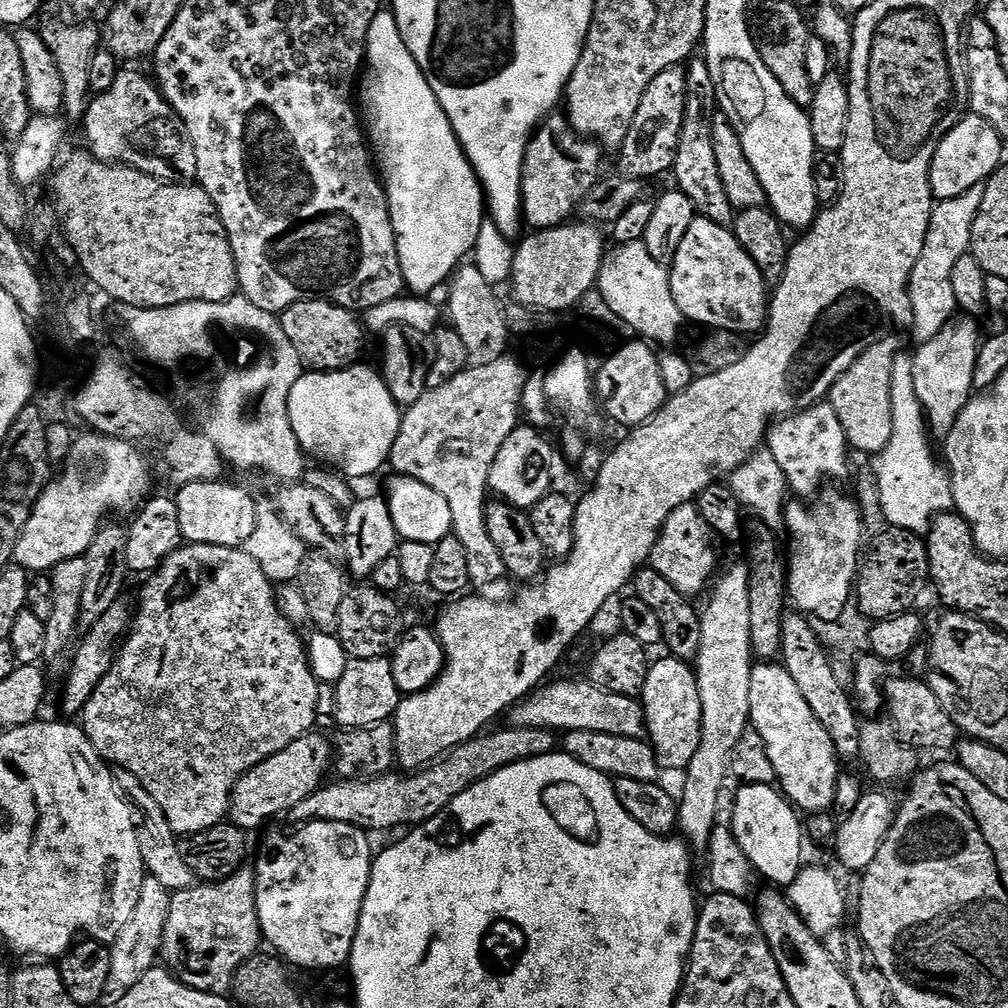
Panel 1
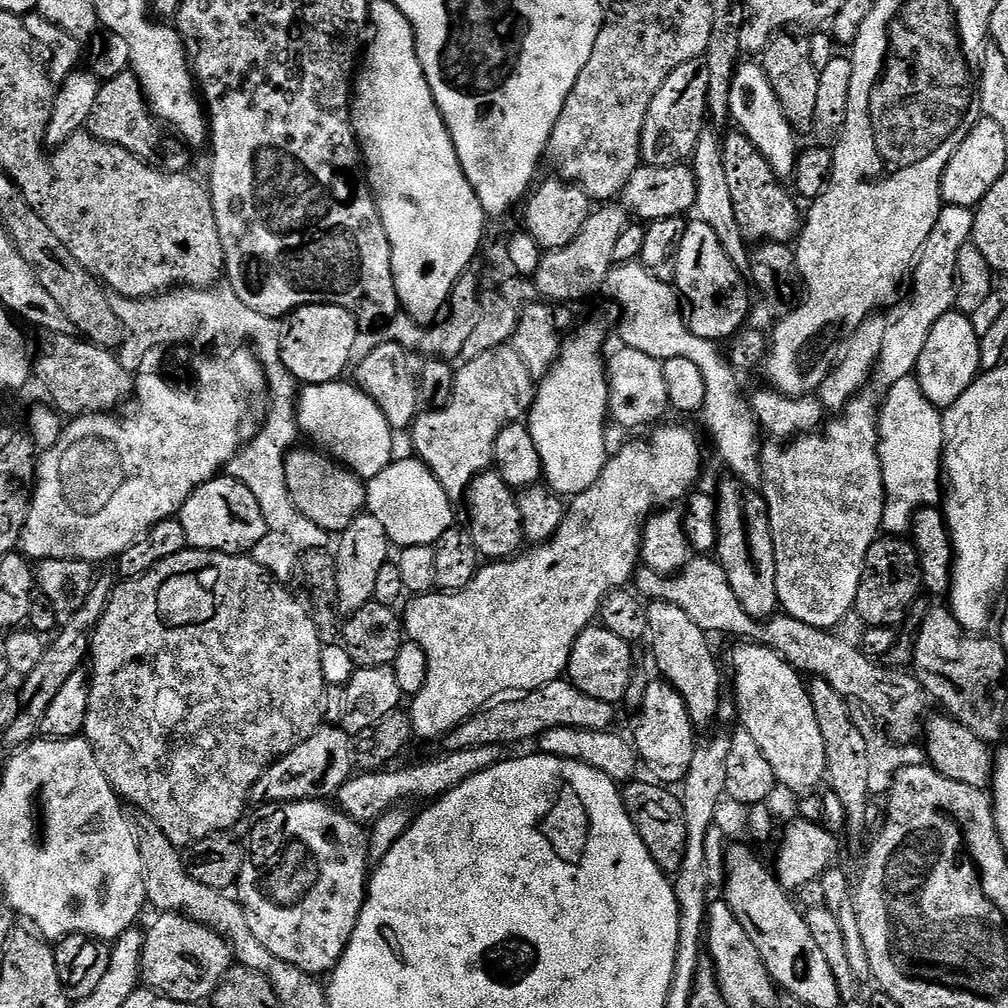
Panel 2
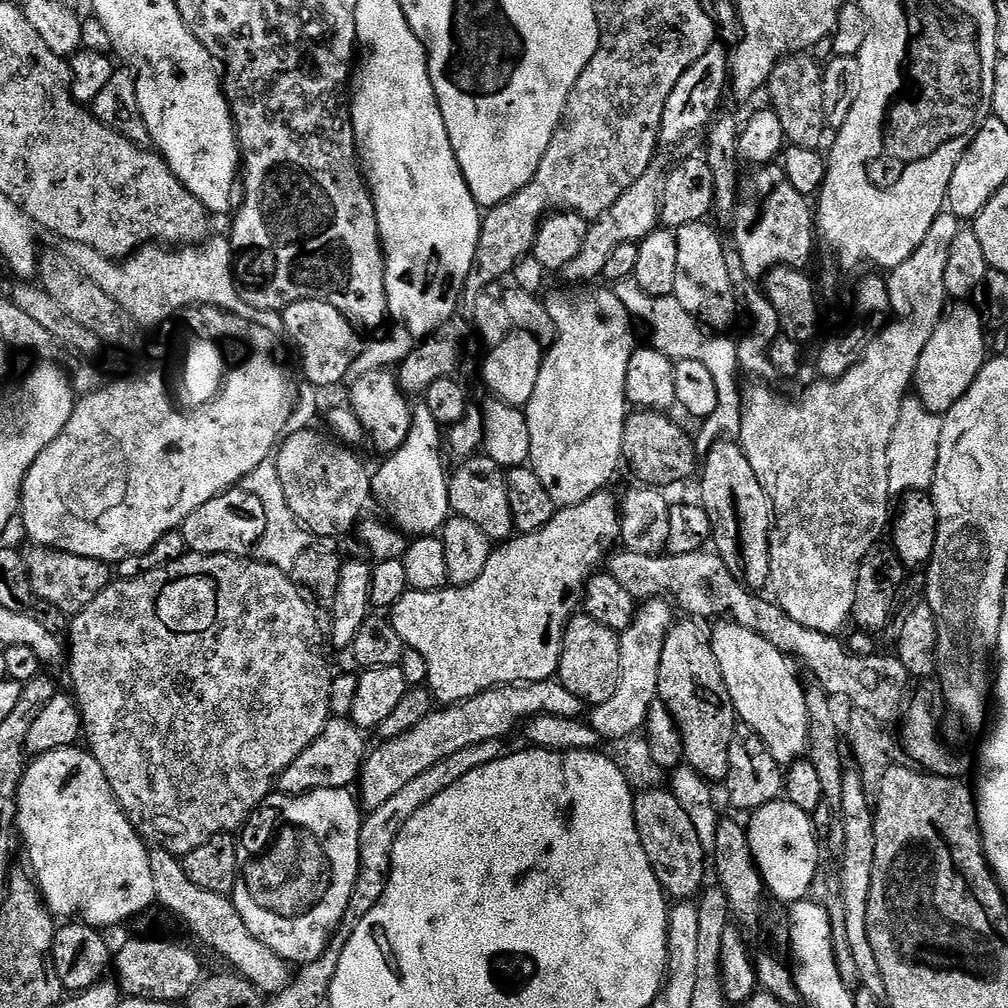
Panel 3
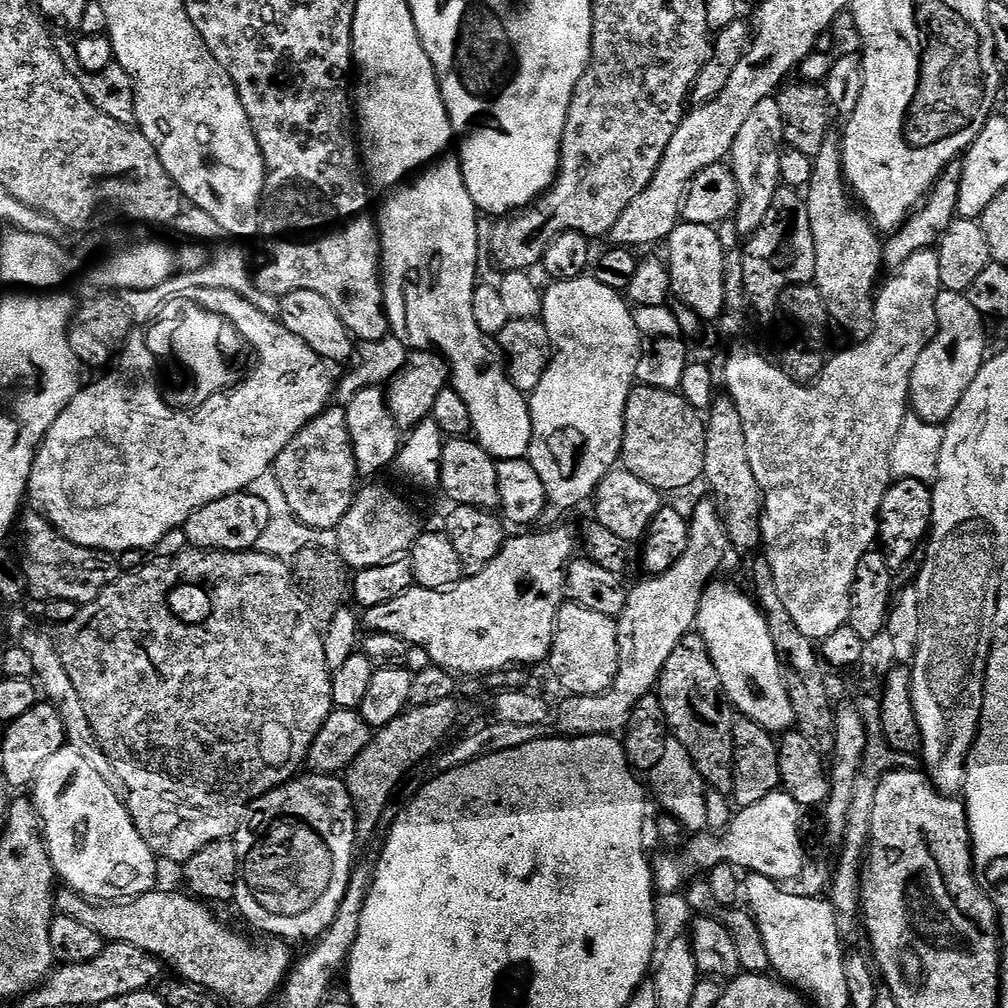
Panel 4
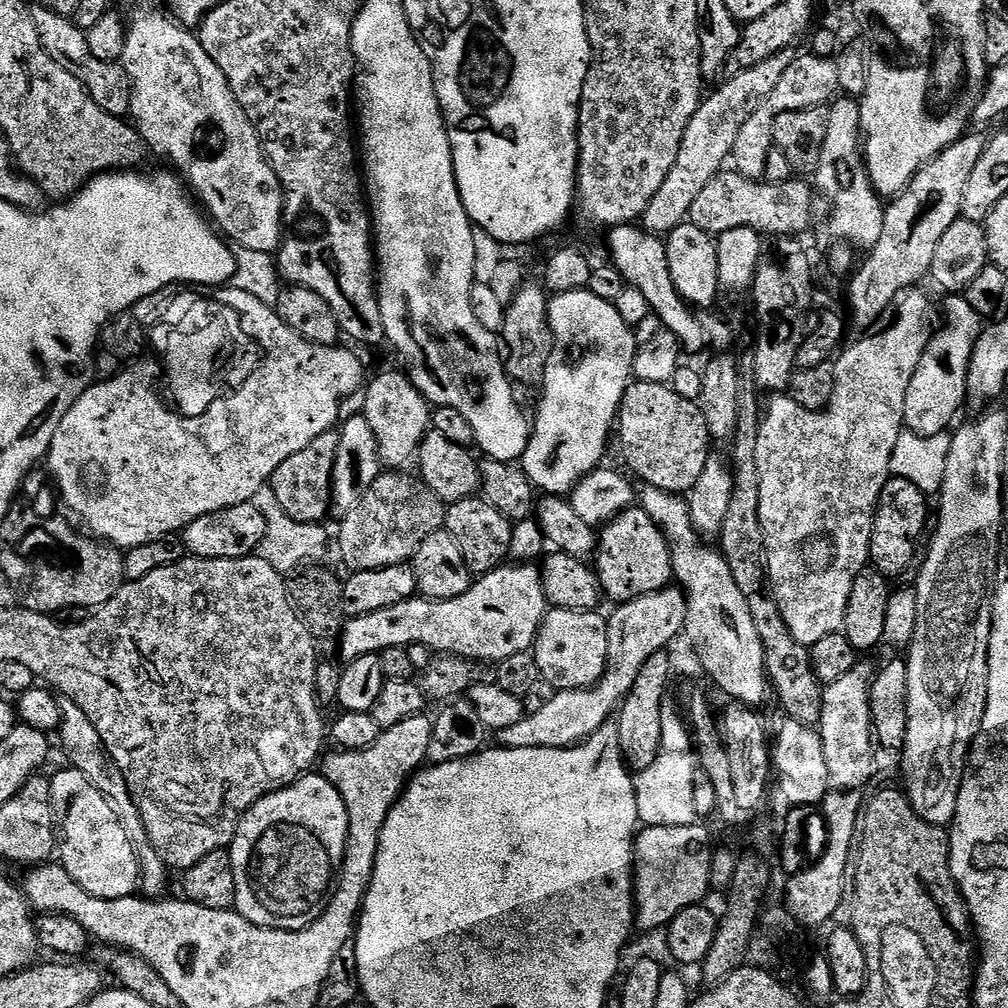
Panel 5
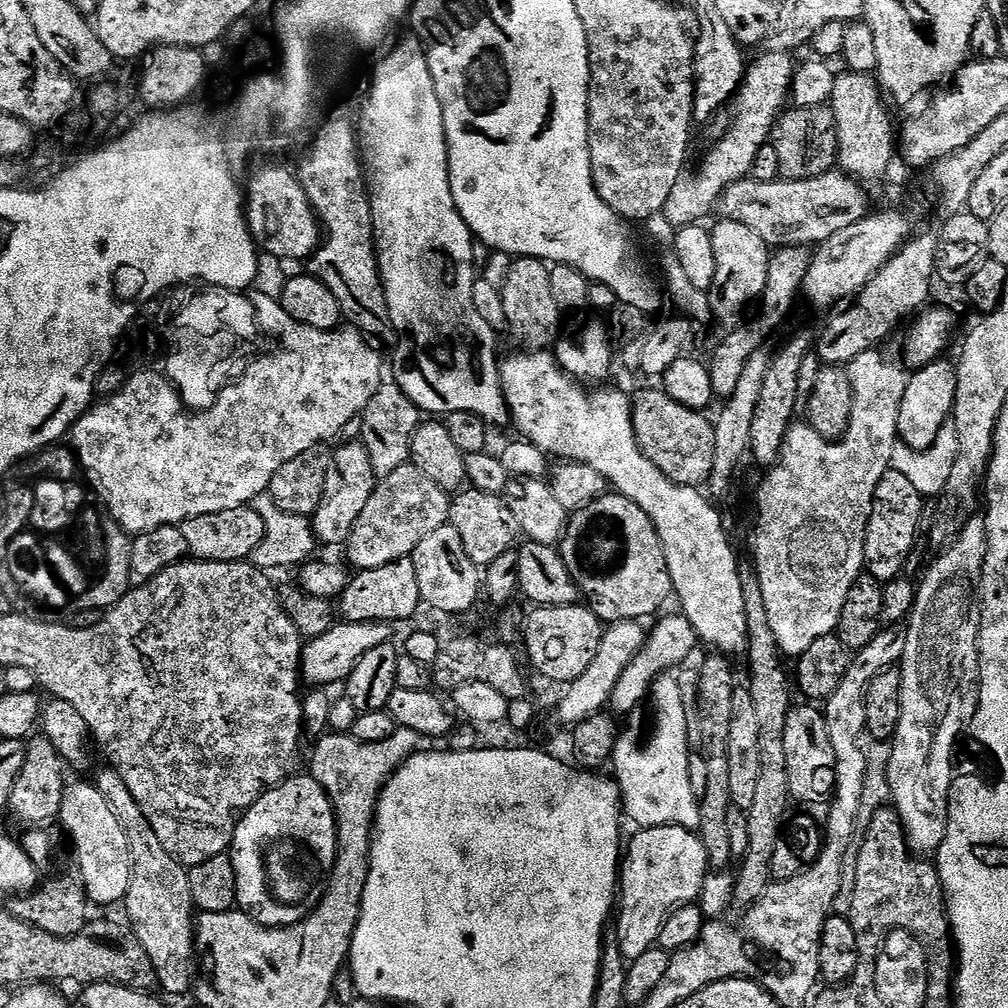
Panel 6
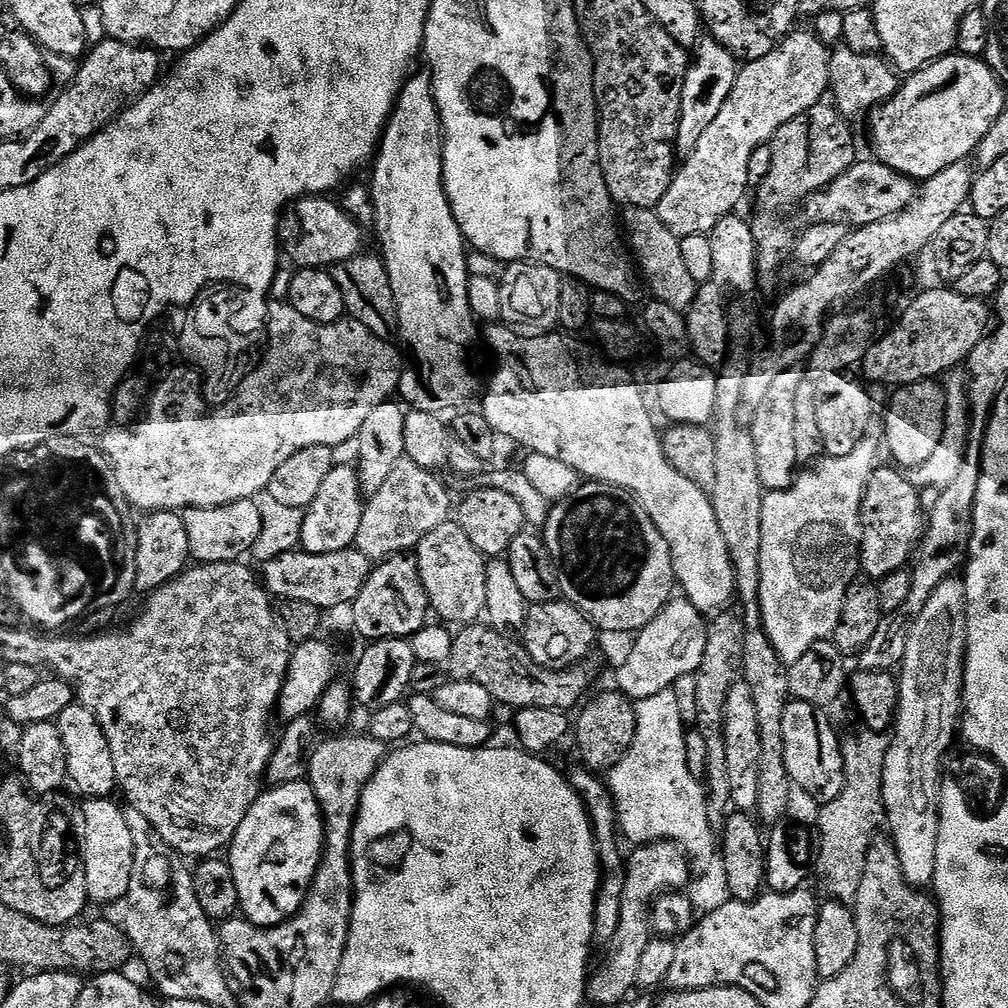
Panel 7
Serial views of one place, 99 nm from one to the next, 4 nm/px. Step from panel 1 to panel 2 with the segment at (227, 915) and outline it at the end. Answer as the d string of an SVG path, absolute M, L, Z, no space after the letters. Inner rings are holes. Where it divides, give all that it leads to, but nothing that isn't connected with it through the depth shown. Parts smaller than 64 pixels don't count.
M161 912L144 932L140 959L140 978L145 989L159 992L171 1000L196 1006L211 1001L216 987L233 967L232 947L213 928L191 920L181 912Z

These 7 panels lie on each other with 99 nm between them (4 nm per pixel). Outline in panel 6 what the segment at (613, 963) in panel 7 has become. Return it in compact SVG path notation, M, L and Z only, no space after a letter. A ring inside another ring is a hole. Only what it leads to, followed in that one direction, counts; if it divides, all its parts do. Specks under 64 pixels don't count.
M654 826L640 828L637 833L629 844L627 841L622 852L618 915L614 920L618 946L628 962L642 958L646 950L657 947L666 918L674 909L699 901L704 879L710 873L706 846L693 829Z

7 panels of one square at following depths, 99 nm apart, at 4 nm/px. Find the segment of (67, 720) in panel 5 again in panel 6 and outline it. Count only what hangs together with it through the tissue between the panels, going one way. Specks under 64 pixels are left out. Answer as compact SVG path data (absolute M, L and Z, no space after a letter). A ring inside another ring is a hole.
M105 767L105 772L98 773L94 777L94 783L102 798L106 798L110 810L114 810L130 846L132 877L122 901L122 909L124 908L125 914L128 915L127 923L138 942L142 942L142 950L150 954L150 962L154 962L157 985L161 989L164 987L172 996L180 996L187 988L189 991L190 977L194 972L194 905L190 898L188 868L174 859L166 850L166 846L162 846L162 842L158 842L158 834L154 834L154 826L150 826L146 814L142 814L142 806L134 802L134 794L126 790L126 782L122 782L122 778L112 767Z

